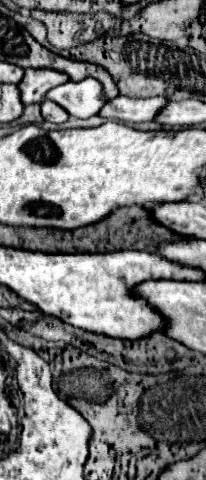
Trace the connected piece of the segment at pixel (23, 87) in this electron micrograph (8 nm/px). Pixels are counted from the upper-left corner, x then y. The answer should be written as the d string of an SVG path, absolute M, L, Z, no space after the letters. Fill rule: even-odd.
M24 70L24 78L18 84L20 90L20 100L22 104L32 104L32 102L40 102L48 90L52 90L54 86L60 86L68 82L68 76L64 76L64 72L56 72L56 70Z

